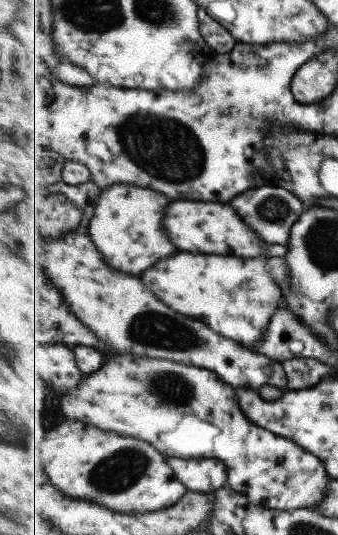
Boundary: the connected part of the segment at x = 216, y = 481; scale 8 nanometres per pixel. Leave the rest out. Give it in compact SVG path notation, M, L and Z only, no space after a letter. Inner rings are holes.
M168 458L177 477L189 490L208 493L228 485L229 472L218 458Z

